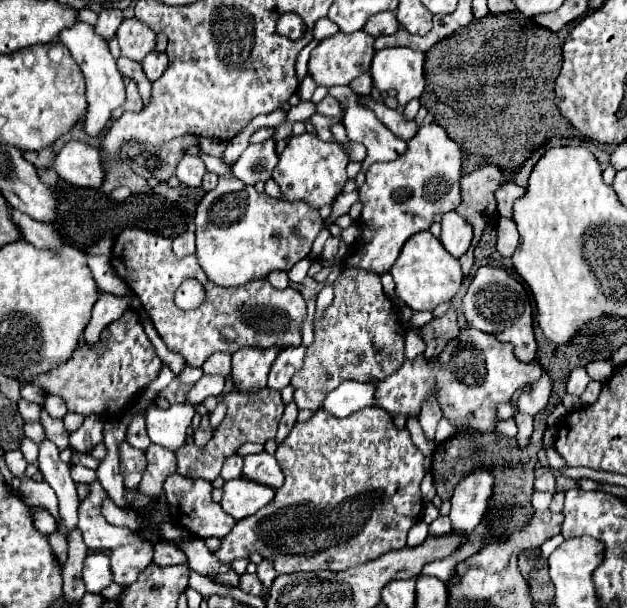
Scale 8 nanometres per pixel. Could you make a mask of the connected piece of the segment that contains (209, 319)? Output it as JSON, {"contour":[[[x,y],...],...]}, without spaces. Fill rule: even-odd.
{"contour":[[[125,228],[119,232],[111,252],[111,266],[125,284],[131,280],[133,294],[141,300],[167,348],[181,354],[193,368],[201,368],[215,352],[233,354],[243,346],[285,348],[289,344],[301,344],[305,300],[295,288],[277,290],[269,280],[251,280],[241,288],[221,288],[201,272],[195,254],[175,258],[171,238],[141,228]],[[187,278],[197,278],[205,288],[205,300],[195,310],[181,310],[175,306],[175,290]]]}

